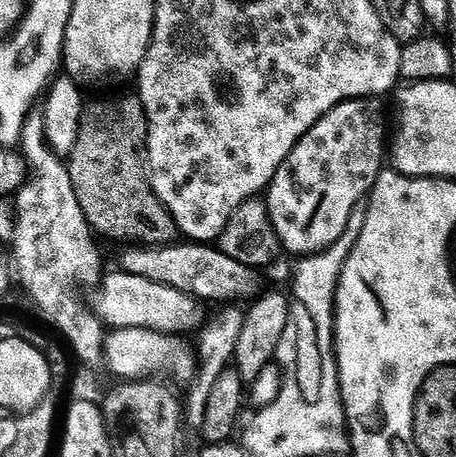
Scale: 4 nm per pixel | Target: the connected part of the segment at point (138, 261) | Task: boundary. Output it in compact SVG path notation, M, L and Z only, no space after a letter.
M175 242L153 246L130 246L122 256L121 271L172 286L184 294L194 296L203 302L242 302L257 297L263 291L263 273L257 268L244 266L236 258L228 258L218 247L210 242Z

